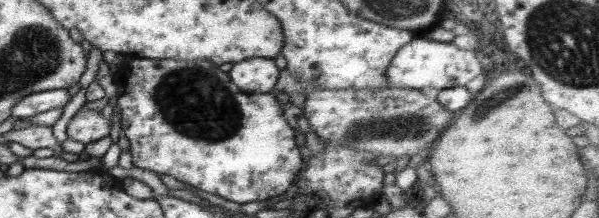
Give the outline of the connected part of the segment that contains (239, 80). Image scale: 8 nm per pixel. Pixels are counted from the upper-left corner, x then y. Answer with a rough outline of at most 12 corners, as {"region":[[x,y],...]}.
{"region":[[255,57],[227,72],[240,92],[270,93],[280,73]]}

